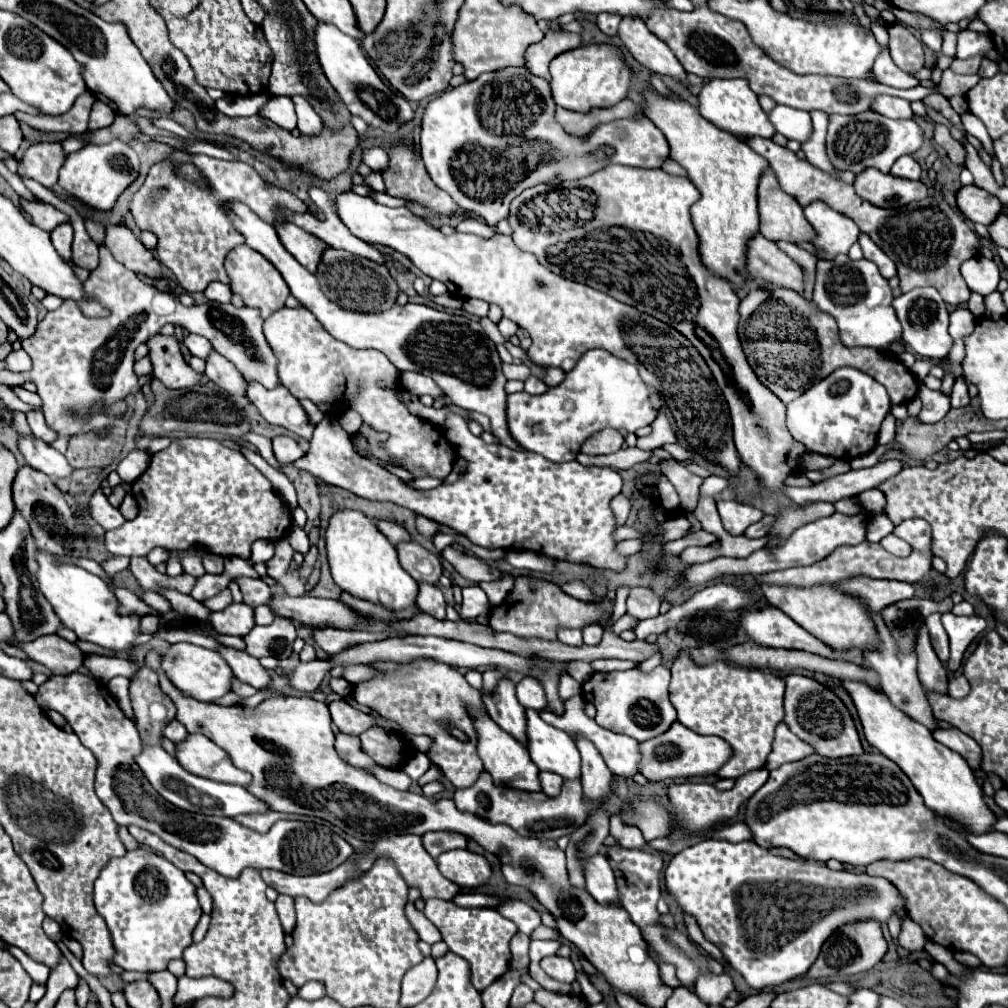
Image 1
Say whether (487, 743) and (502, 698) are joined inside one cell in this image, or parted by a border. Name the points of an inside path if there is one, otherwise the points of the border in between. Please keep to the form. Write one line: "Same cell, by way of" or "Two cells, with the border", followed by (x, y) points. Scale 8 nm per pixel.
Two cells, with the border (487, 715), (490, 715), (490, 718), (504, 732), (507, 732), (513, 739), (527, 747)

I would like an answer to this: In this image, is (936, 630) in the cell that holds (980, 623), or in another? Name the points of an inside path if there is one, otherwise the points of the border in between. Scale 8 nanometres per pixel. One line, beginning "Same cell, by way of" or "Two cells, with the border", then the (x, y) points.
Two cells, with the border (942, 614), (942, 624), (944, 625), (944, 628), (946, 629), (946, 632), (949, 636), (950, 659), (948, 660), (948, 663), (946, 665)

